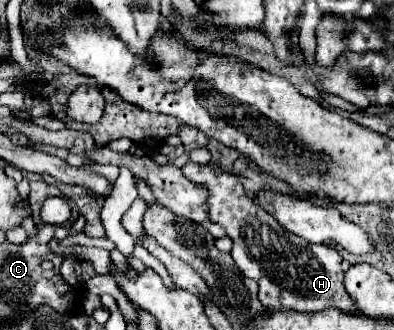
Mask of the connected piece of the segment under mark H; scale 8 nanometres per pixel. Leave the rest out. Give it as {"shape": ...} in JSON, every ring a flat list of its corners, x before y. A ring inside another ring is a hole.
{"shape":[[188,162,182,168,186,178,196,184,204,184,210,192,210,220,224,226,226,234,234,240,232,258,244,276,256,280,260,286,260,302,266,310,298,310,320,312,326,308,340,308,356,314,358,308,346,294,342,284,342,256,338,250,310,244,300,236,286,232,274,216,270,216,258,202,254,202,242,188,240,180,228,172,222,172,214,162,197,164]]}

